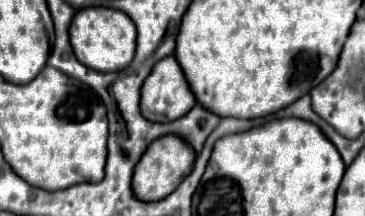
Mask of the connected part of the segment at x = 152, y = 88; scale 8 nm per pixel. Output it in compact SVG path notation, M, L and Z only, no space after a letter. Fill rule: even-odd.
M173 55L161 59L141 87L139 109L147 121L175 121L195 105L195 97Z

